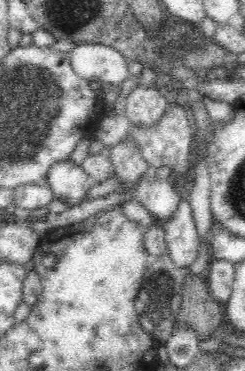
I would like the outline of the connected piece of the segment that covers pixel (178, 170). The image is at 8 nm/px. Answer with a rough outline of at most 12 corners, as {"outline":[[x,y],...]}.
{"outline":[[173,100],[149,129],[132,125],[137,144],[155,171],[172,166],[185,178],[194,139],[184,106]]}

